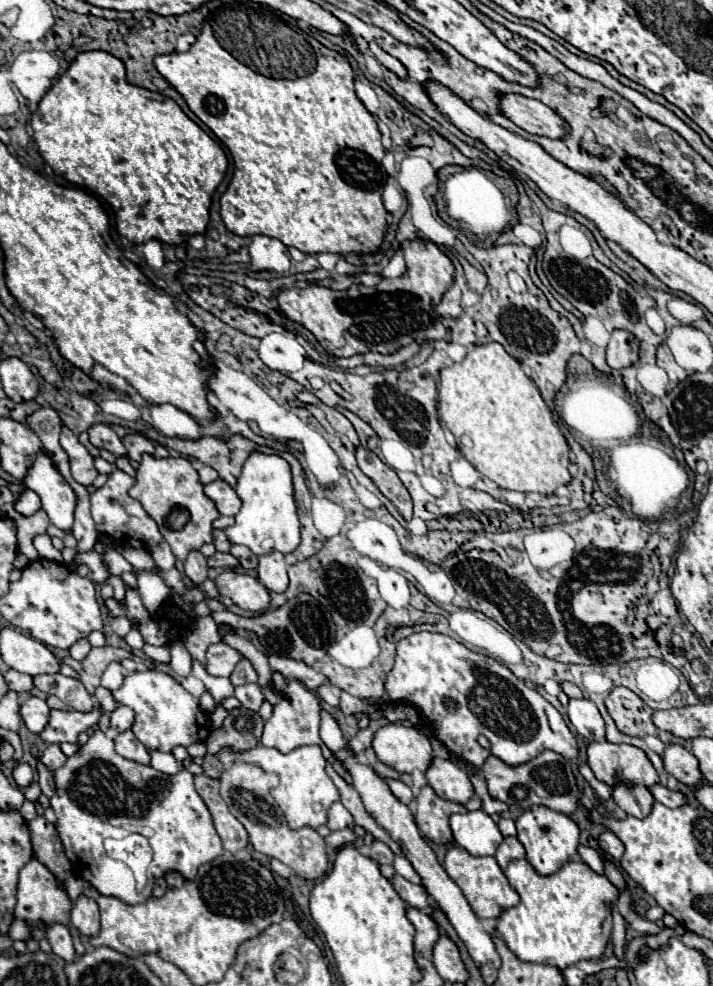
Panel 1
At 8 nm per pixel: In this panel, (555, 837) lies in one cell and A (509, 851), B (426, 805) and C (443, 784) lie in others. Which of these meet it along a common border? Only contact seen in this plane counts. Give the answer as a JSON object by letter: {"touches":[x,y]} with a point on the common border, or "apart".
{"A":{"touches":[522,846]},"B":"apart","C":"apart"}

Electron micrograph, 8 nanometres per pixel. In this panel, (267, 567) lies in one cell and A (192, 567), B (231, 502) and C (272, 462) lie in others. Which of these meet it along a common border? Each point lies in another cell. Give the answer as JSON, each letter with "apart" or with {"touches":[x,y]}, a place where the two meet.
{"A":"apart","B":"apart","C":{"touches":[271,552]}}

